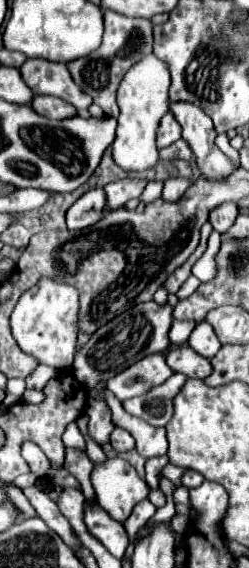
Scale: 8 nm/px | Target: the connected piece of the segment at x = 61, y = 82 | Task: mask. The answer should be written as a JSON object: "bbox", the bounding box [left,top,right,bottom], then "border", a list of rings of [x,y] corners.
{"bbox":[21,59,91,109],"border":[[[27,59],[21,65],[21,77],[35,95],[55,95],[77,109],[87,109],[91,97],[83,93],[71,79],[65,63],[53,63],[47,59]]]}

